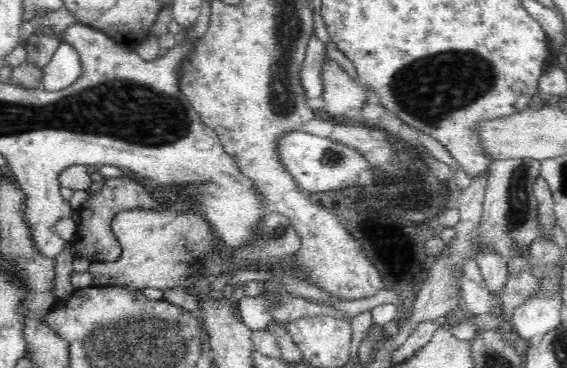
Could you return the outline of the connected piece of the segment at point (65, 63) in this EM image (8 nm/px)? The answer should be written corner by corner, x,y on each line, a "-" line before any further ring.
63,41
45,65
41,85
47,91
59,91
73,85
80,78
82,67
79,52

